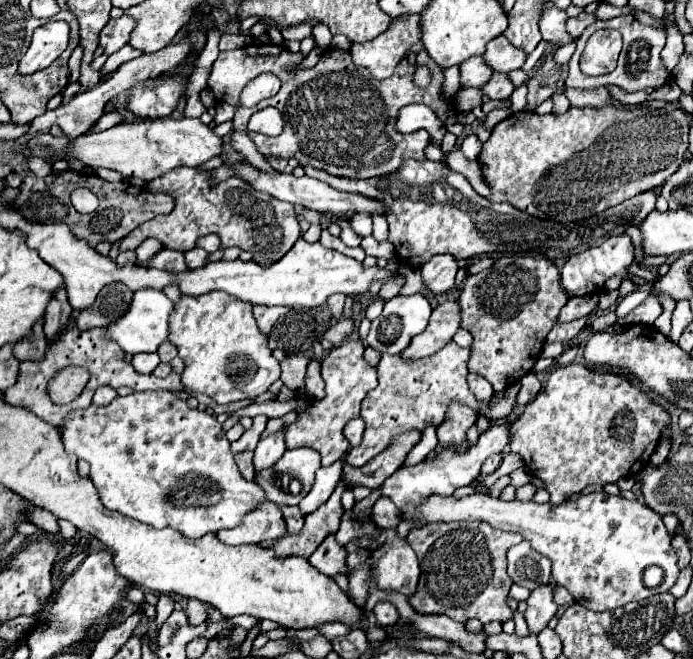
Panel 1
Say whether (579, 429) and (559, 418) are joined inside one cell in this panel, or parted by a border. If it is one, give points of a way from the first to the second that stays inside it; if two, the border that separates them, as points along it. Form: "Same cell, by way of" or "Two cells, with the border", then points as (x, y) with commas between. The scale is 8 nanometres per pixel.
Same cell, by way of (569, 428)

